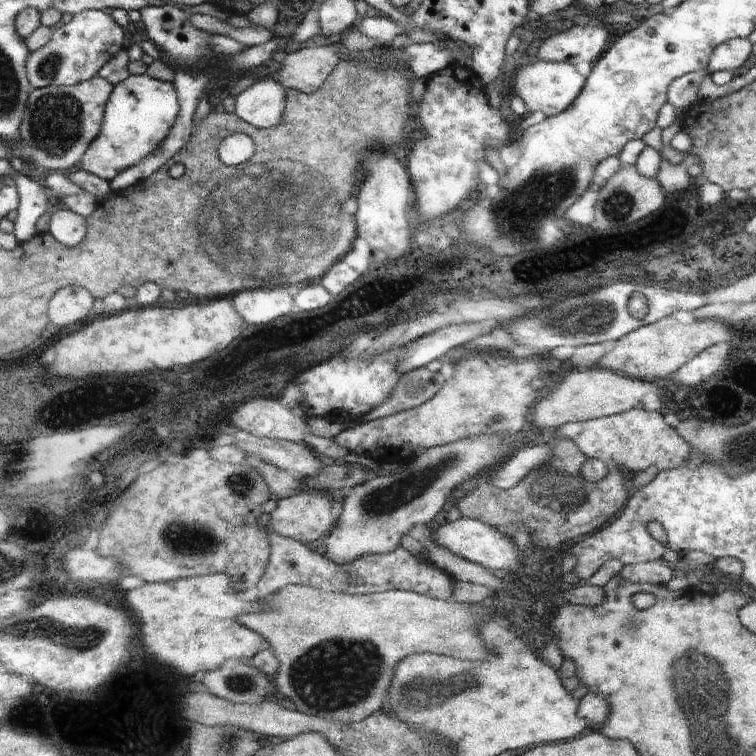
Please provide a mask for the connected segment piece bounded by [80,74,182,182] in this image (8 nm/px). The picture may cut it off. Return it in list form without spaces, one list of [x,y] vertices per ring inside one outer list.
[[[130,74],[115,85],[112,98],[105,110],[105,124],[96,142],[86,152],[81,170],[112,182],[125,170],[138,166],[164,144],[176,126],[182,107],[175,82],[166,82],[152,76]]]

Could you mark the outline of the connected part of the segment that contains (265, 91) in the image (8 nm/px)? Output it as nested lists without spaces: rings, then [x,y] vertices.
[[[274,79],[256,80],[236,96],[235,113],[256,128],[272,128],[284,118],[288,92]]]

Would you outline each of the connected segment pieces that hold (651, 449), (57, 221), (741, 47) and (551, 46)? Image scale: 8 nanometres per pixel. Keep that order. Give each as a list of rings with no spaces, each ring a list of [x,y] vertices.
[[[641,406],[617,415],[563,424],[556,436],[573,440],[588,458],[625,468],[630,473],[646,470],[649,466],[662,471],[675,469],[690,460],[690,446],[676,434],[676,430],[664,424],[658,411],[649,413]]]
[[[70,209],[56,211],[49,224],[54,238],[71,247],[80,246],[89,235],[89,218]]]
[[[734,37],[714,48],[707,64],[710,72],[740,68],[751,55],[752,43],[745,38]]]
[[[587,20],[584,25],[577,24],[570,30],[555,33],[544,39],[535,58],[573,65],[579,62],[593,65],[606,50],[606,44],[608,32],[604,26],[597,28],[591,20]]]

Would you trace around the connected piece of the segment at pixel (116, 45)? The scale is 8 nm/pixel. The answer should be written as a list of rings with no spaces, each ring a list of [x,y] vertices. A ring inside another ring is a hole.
[[[98,9],[85,10],[69,23],[55,29],[52,42],[30,55],[29,79],[36,89],[52,85],[76,86],[98,76],[108,62],[129,46],[131,39],[127,30],[116,22],[113,15]]]

